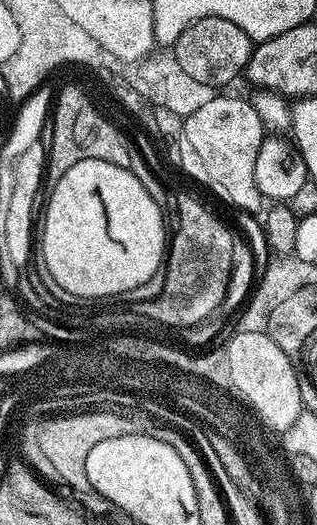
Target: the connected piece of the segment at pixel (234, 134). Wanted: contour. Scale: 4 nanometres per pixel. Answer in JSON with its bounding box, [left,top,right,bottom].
[180,94,266,213]

